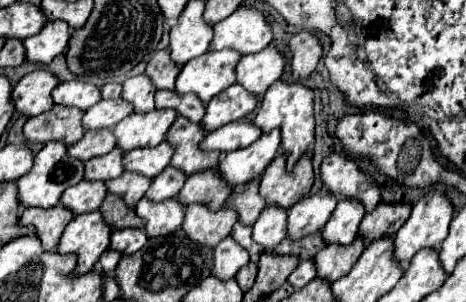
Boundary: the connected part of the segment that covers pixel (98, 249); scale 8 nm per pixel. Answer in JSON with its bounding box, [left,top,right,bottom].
[56,210,112,274]

